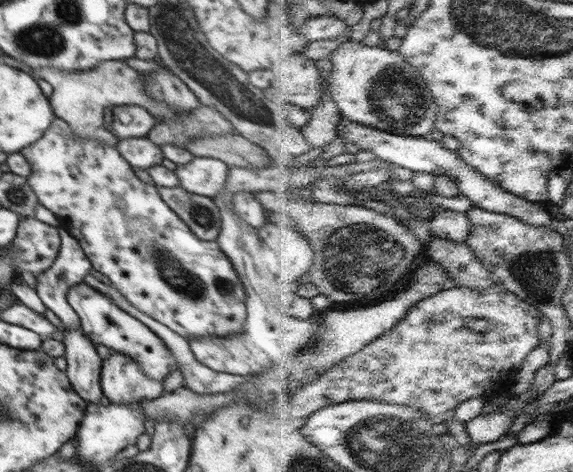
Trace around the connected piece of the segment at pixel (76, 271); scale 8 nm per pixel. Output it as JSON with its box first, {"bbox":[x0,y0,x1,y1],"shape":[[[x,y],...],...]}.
{"bbox":[34,226,91,330],"shape":[[[58,226],[58,229],[62,234],[61,251],[58,253],[52,267],[46,269],[44,273],[36,278],[36,288],[34,290],[42,300],[42,303],[46,305],[46,308],[54,312],[54,315],[60,319],[65,328],[76,330],[76,328],[81,328],[81,322],[74,309],[68,303],[68,291],[84,280],[85,275],[90,272],[91,264],[85,257],[85,251],[79,245],[79,241],[76,241],[76,238],[72,237],[72,234],[68,233],[68,230],[64,229],[63,226]]]}

